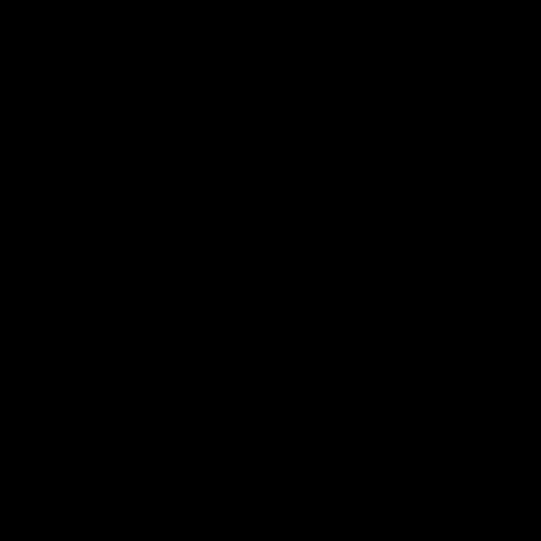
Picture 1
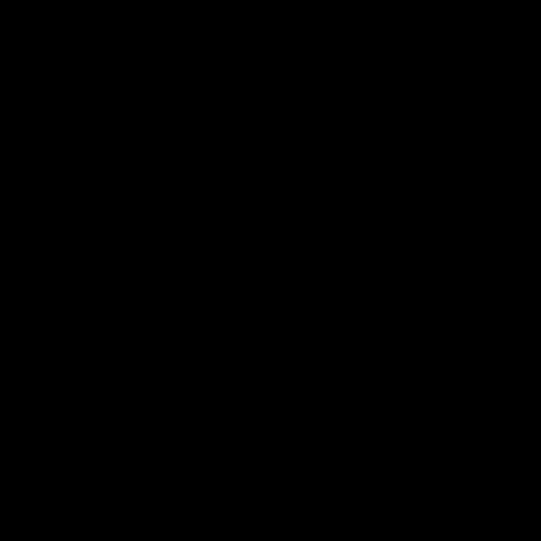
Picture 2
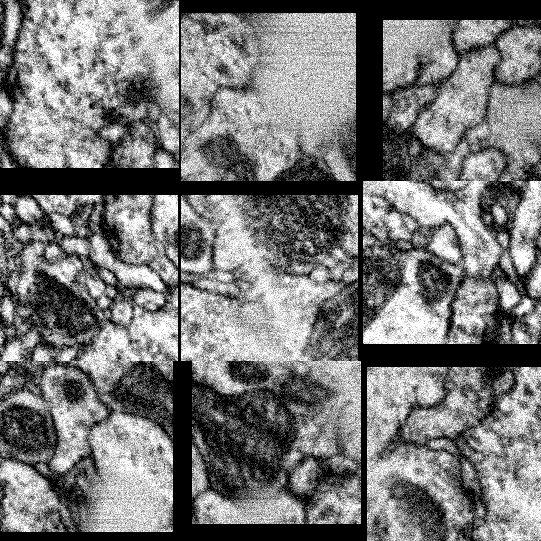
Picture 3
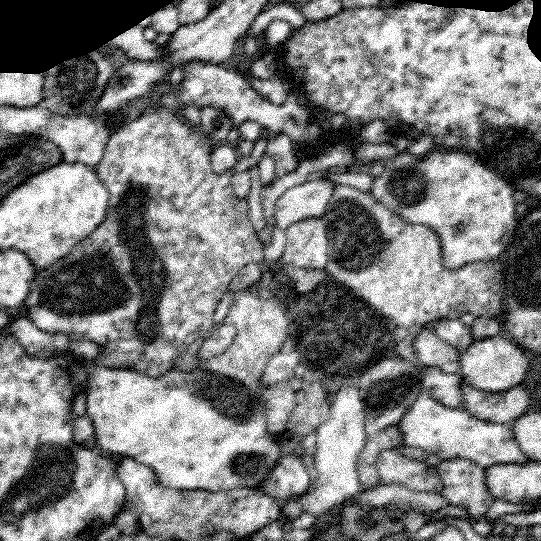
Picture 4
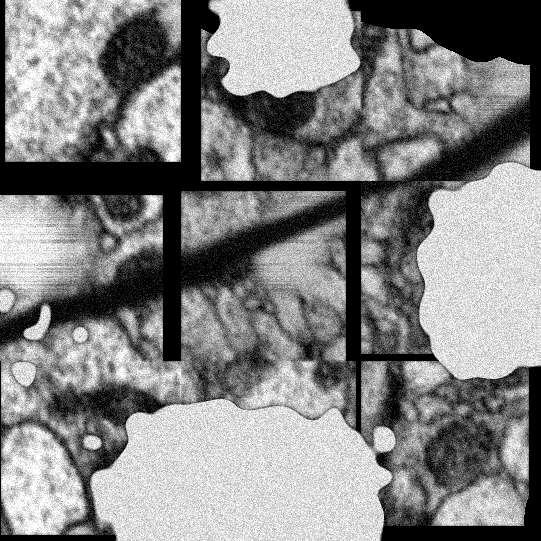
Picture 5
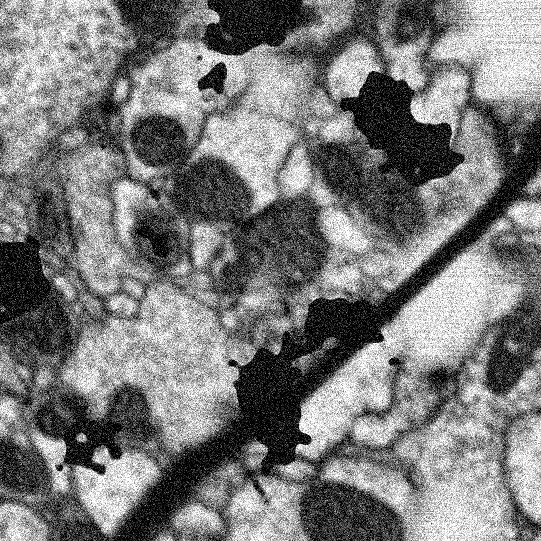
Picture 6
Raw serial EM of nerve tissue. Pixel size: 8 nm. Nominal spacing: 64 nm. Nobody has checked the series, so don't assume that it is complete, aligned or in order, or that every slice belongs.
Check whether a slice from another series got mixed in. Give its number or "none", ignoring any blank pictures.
none

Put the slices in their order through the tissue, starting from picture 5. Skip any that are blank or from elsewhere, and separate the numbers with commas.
5, 4, 3, 6

